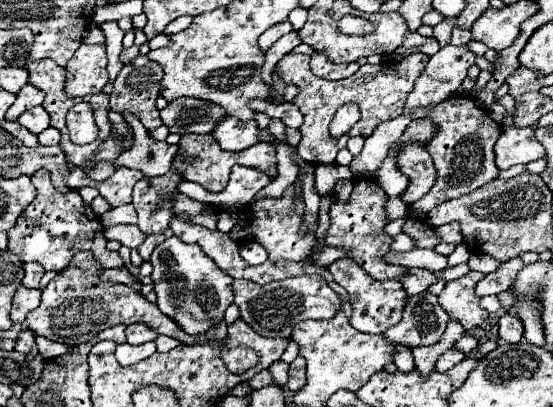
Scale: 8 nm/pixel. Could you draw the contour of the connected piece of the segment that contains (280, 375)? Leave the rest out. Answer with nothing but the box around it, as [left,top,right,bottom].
[269,361,289,387]

